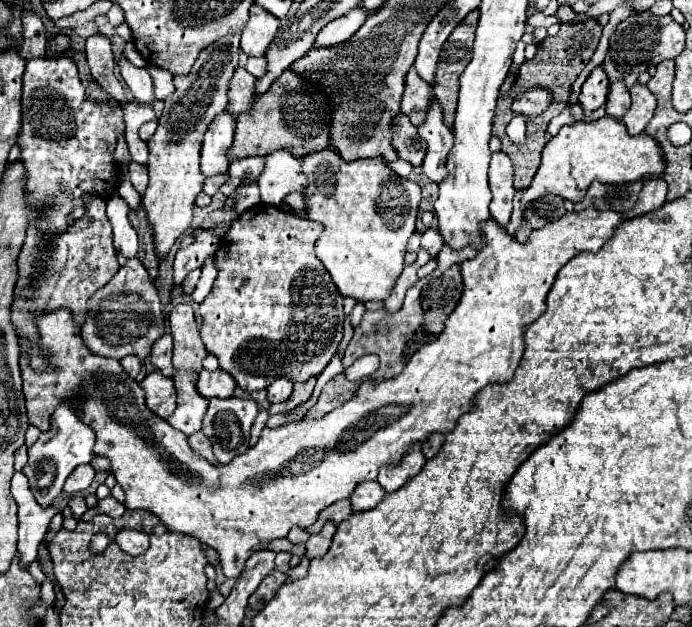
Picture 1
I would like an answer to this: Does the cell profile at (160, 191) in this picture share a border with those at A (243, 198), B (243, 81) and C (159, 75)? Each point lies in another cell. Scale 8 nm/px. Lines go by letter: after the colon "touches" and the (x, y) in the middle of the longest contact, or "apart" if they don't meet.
A: apart
B: touches (229, 88)
C: touches (174, 88)

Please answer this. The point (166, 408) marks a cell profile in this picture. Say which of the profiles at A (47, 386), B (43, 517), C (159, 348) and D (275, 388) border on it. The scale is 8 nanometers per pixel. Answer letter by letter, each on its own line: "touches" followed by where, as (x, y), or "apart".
A: touches (148, 406)
B: apart
C: touches (163, 374)
D: apart

